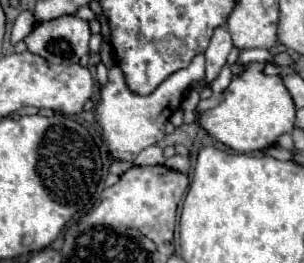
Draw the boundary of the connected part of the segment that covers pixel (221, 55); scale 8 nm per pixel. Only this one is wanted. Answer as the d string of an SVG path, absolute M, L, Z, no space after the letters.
M219 27L213 37L211 37L211 43L205 51L205 59L207 59L207 77L205 77L205 85L211 85L213 79L219 75L221 67L225 65L227 61L227 55L229 51L233 49L231 45L231 35L227 33L225 27Z

